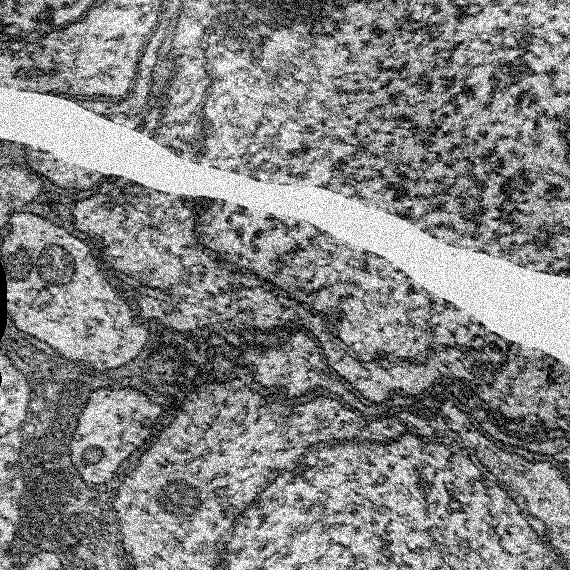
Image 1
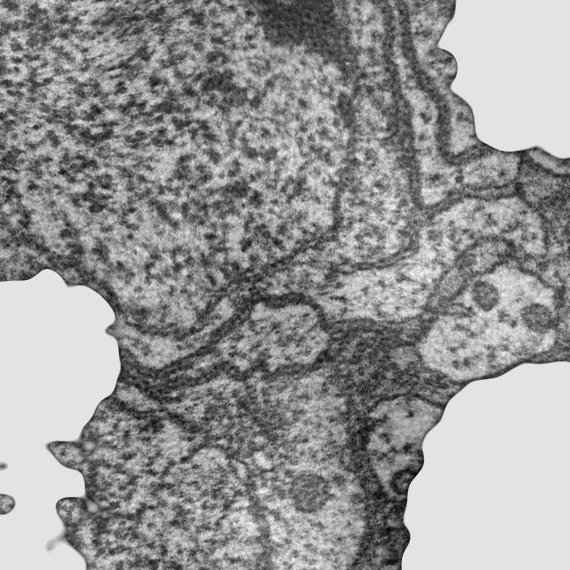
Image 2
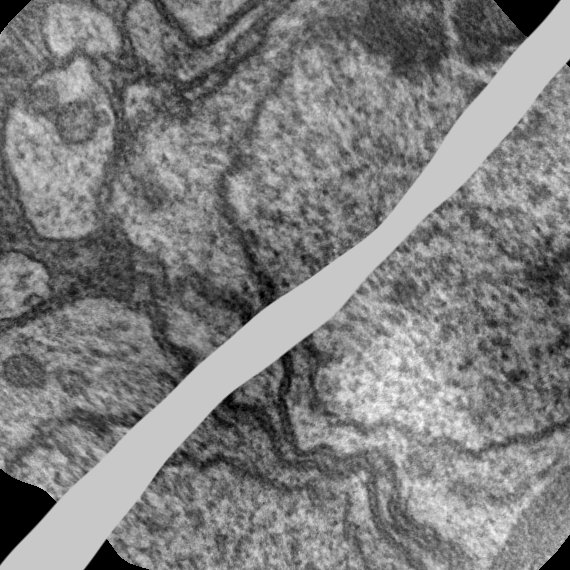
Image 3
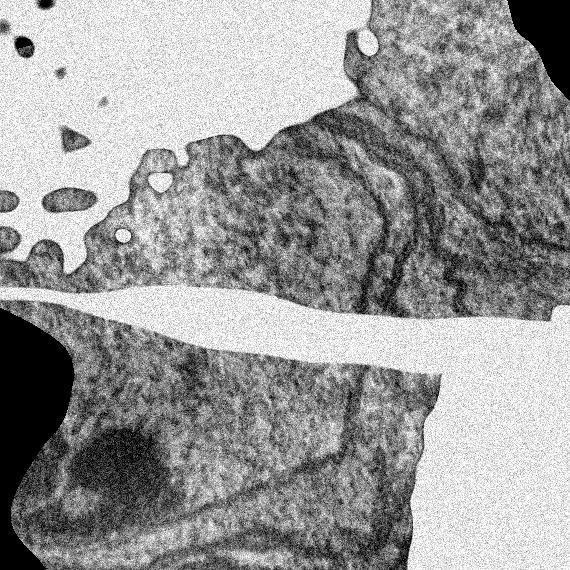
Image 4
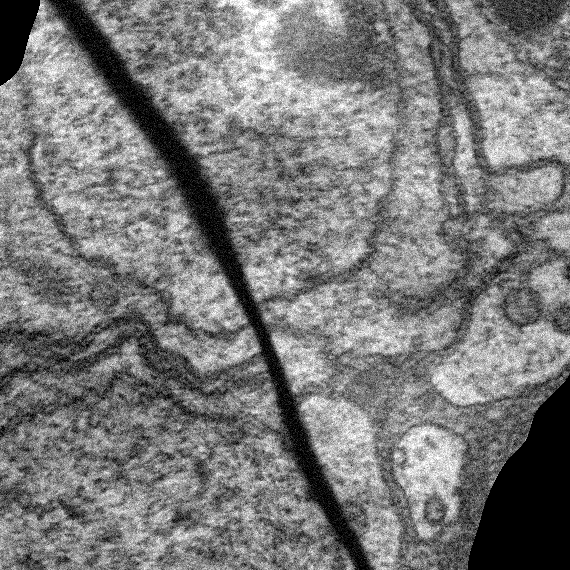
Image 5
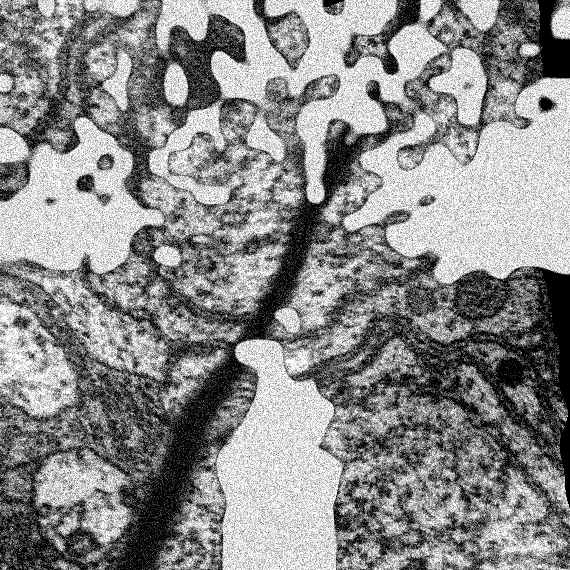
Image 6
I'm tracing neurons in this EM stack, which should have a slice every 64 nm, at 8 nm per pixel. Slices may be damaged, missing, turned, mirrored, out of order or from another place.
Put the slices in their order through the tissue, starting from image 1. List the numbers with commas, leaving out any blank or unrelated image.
1, 3, 5, 4, 2, 6

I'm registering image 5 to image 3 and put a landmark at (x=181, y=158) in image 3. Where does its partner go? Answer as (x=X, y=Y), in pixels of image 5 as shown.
(x=416, y=263)

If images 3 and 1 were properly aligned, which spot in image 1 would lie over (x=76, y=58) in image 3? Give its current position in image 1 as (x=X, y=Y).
(x=15, y=219)

